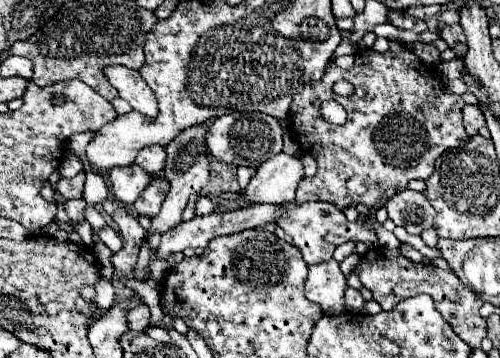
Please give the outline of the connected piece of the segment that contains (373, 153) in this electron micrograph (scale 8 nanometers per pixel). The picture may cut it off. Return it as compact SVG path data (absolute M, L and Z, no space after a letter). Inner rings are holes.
M389 41L389 51L385 53L359 49L349 71L331 61L325 77L305 85L303 91L293 97L289 109L293 135L303 151L319 165L315 177L299 183L295 203L327 201L339 209L355 207L357 203L373 207L381 203L387 189L393 187L401 191L411 179L429 179L443 151L461 147L469 139L463 127L463 107L465 101L461 95L449 93L443 87L441 73L437 69L425 69L425 65L397 41ZM341 79L355 87L353 95L341 97L333 93L331 85ZM323 99L335 99L345 107L345 125L333 125L319 117Z

